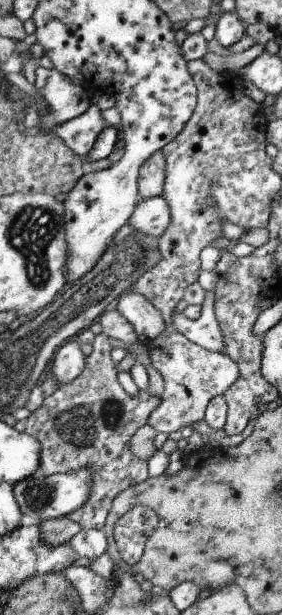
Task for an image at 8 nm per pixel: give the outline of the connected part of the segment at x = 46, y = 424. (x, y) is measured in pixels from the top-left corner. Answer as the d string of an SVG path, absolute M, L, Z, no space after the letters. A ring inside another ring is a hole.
M105 333L97 335L92 343L93 351L86 356L83 372L78 374L73 382L59 386L49 397L27 417L25 432L39 441L41 456L37 472L39 477L48 477L57 473L71 473L84 467L93 471L93 486L85 504L70 512L66 517L74 520L83 530L103 528L113 499L126 488L142 483L149 477L148 461L138 459L129 450L129 441L134 432L147 424L150 412L159 406L160 397L156 397L148 390L130 395L118 381L118 371L111 359L112 346Z

